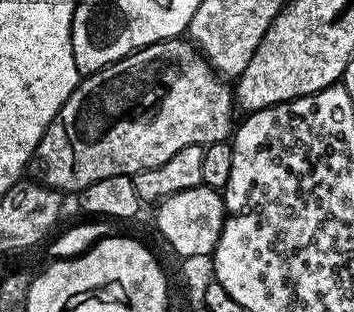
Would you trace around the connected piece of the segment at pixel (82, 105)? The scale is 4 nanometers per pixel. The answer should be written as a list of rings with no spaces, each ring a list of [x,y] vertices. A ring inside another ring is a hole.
[[[184,37],[168,38],[150,46],[144,46],[142,50],[133,50],[126,58],[113,62],[104,70],[96,70],[94,74],[84,75],[80,84],[75,88],[75,92],[71,92],[71,96],[65,101],[63,108],[53,117],[53,122],[43,132],[41,142],[37,145],[35,162],[41,165],[42,170],[39,182],[42,186],[49,186],[60,192],[67,192],[67,190],[80,192],[83,188],[87,188],[87,184],[95,184],[95,180],[103,180],[107,176],[119,176],[120,174],[132,176],[138,174],[140,170],[150,170],[159,164],[167,164],[167,160],[171,160],[171,156],[175,156],[175,152],[188,146],[206,147],[213,142],[226,141],[235,130],[233,110],[235,111],[235,94],[230,83],[215,73],[213,67],[205,59],[205,55],[197,49],[192,41],[186,40]]]

